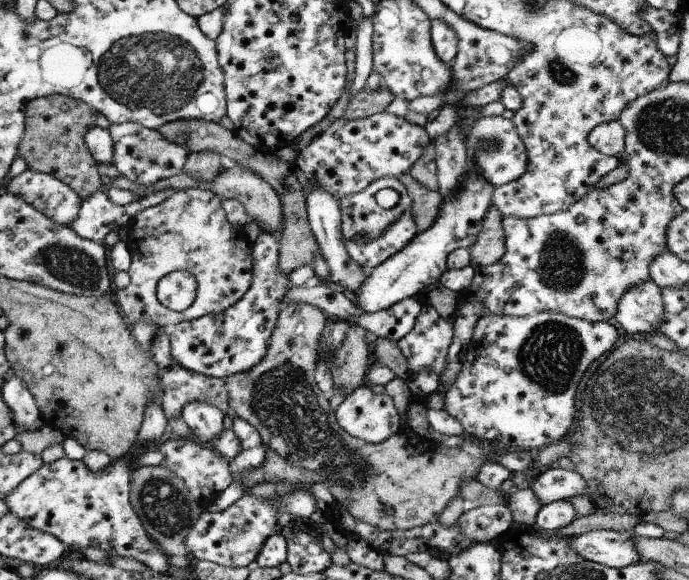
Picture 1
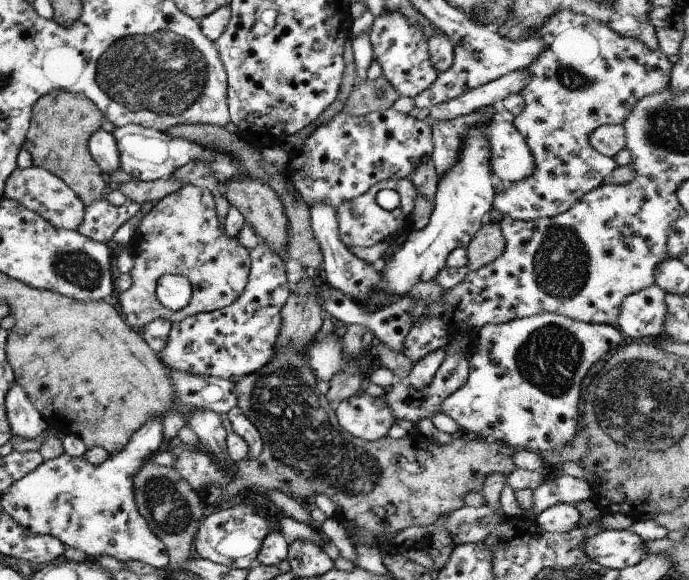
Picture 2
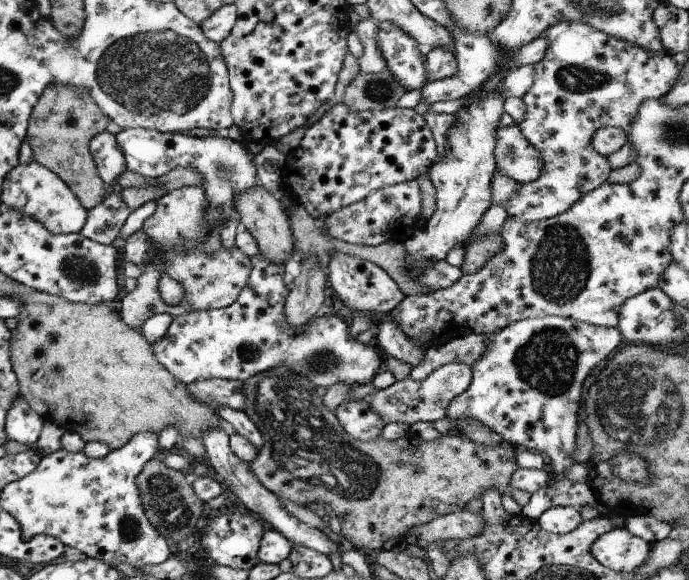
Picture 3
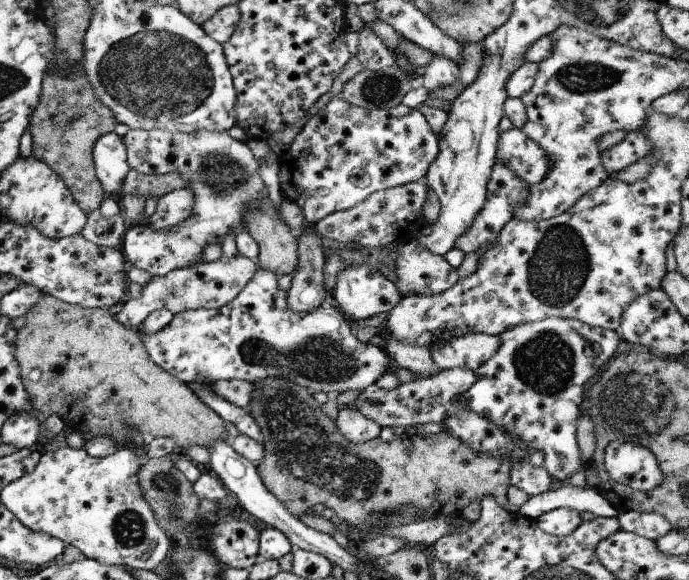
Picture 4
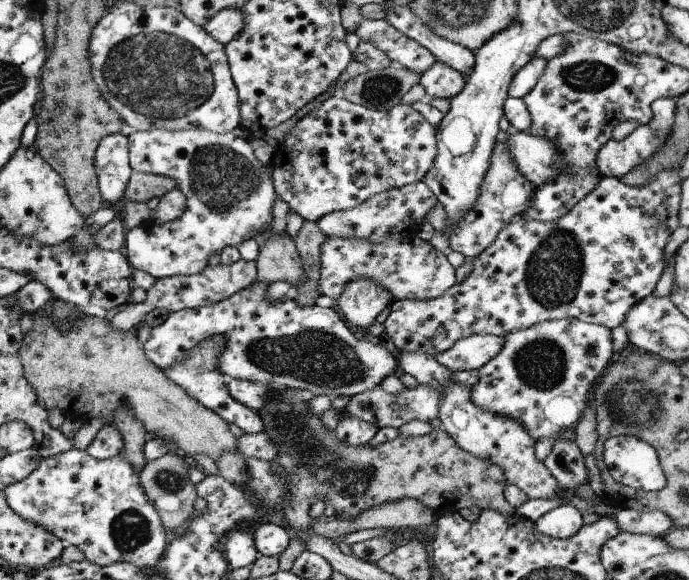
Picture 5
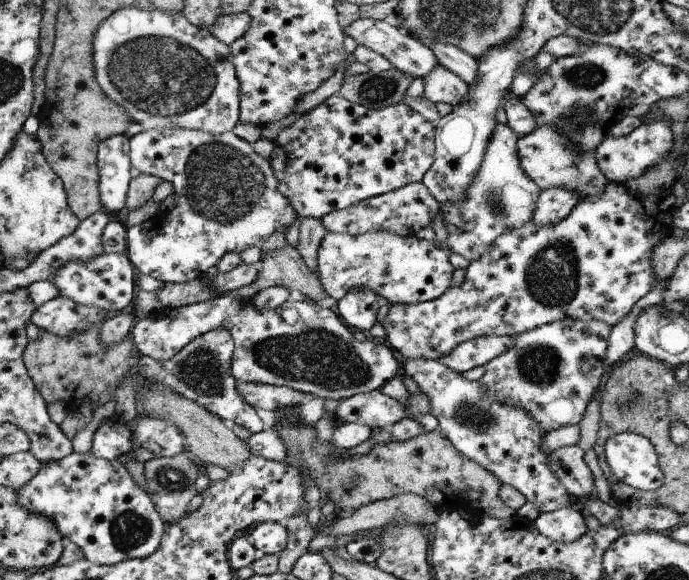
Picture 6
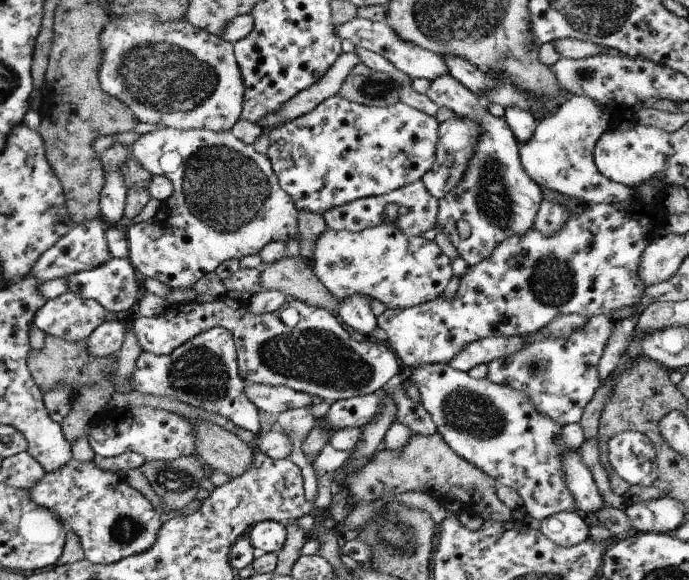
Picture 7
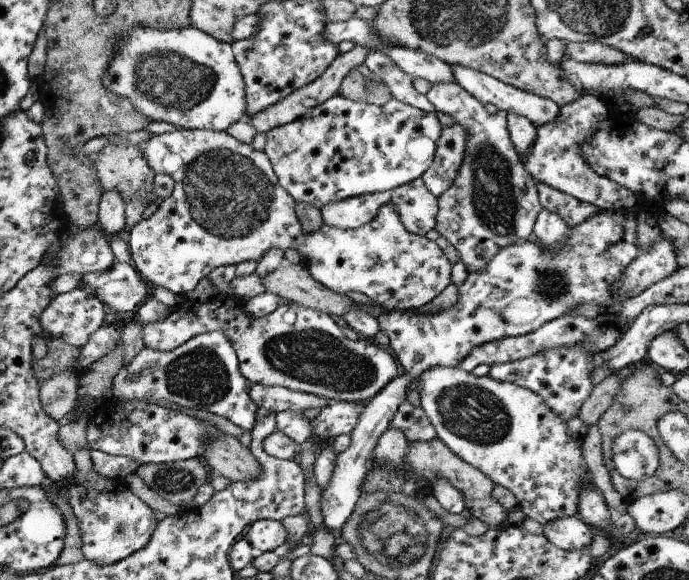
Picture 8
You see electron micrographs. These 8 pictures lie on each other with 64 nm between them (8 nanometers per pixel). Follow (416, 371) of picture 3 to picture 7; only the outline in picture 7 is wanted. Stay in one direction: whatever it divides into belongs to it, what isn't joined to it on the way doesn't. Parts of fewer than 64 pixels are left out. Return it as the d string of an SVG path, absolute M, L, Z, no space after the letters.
M487 337L465 345L447 365L467 372L477 365L487 365L495 359L505 359L520 351L526 342L523 337Z

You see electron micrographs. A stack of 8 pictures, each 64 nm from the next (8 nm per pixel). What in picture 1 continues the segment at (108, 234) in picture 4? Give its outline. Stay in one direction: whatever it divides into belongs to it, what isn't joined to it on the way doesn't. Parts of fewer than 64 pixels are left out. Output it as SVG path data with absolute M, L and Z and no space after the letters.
M165 189L152 195L139 197L129 204L116 205L109 200L106 194L95 191L81 201L78 213L69 228L73 229L73 232L81 238L101 244L103 238L115 226L127 225L133 215L147 207L159 204L172 192L170 189Z

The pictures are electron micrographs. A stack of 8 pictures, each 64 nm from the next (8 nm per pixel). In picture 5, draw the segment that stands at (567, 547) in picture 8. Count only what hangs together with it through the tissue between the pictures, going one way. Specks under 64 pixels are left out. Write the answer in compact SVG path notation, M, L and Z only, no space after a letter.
M561 504L533 521L537 532L556 539L572 537L582 526L581 512L571 504Z

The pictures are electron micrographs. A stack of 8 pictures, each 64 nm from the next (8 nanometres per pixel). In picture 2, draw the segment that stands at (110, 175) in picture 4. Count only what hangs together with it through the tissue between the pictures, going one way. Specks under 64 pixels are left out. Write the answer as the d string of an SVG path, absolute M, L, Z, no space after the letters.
M99 128L87 139L87 146L103 177L107 178L107 175L119 170L118 148L111 133Z

